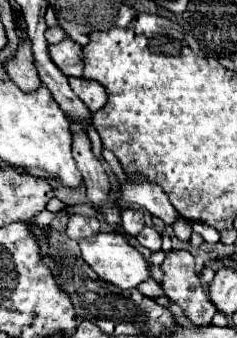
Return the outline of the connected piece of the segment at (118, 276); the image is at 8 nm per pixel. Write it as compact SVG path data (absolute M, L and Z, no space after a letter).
M96 233L92 237L86 237L84 241L80 241L80 251L82 251L82 259L94 269L94 273L100 279L104 279L106 283L112 283L120 289L138 287L138 283L142 283L144 279L150 277L144 257L132 245L128 245L128 241L124 237L120 237L118 233Z

